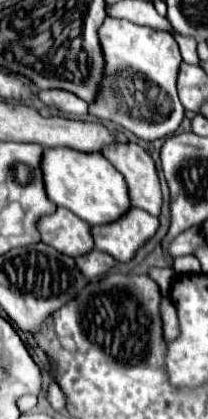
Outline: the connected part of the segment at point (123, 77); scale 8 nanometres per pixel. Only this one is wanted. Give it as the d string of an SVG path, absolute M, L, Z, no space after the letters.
M107 17L99 29L103 53L107 55L107 81L103 81L103 97L89 107L99 119L109 119L145 141L173 135L185 119L185 107L177 95L177 75L181 53L177 41L167 33L139 27L131 21Z

